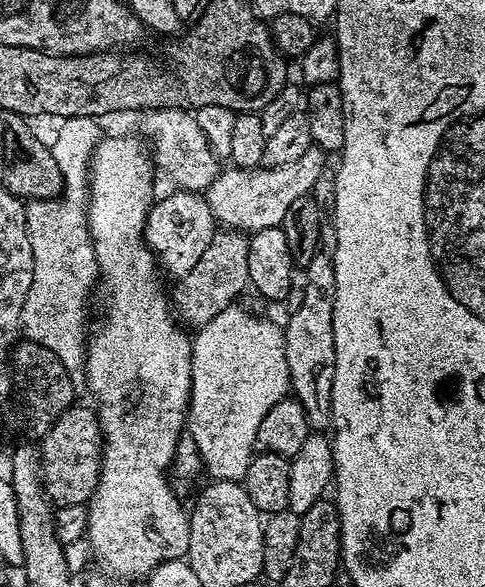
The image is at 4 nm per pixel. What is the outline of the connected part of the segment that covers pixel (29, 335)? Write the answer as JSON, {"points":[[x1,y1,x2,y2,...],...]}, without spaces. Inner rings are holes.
{"points":[[65,118,59,123,60,126,56,130,56,139,53,142,50,142,50,149,52,155,54,156,54,164,57,165,58,172,61,173,61,176,64,178,64,189,59,197,56,198,33,198,31,201,25,205,24,215,26,216,26,232,30,236,30,248,34,252,34,280,32,281,32,287,30,292,26,296,26,304,22,304,22,316,20,317,20,332,21,335,27,341,38,344,42,348,46,348,50,352,54,352,58,361,60,361,61,366,68,368,72,364,79,365,82,360,82,350,81,347,85,345,86,338,85,335,80,335,80,301,84,298,84,293,92,286,92,281,97,281,100,266,96,263,96,253,92,247,92,237,88,234,88,223,86,221,86,210,85,202,86,195,88,193,88,175,90,173,90,159,92,157,92,151,95,150,98,143,102,141,102,133,100,134,100,125,101,123,95,118]]}

